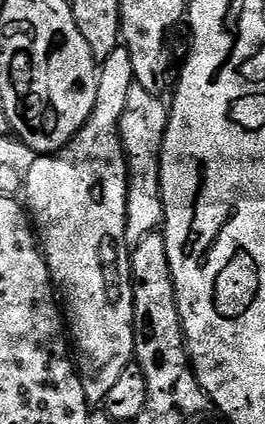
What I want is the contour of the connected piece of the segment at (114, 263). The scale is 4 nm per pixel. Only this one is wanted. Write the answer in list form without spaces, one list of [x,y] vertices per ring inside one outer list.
[[[120,46],[116,50],[112,50],[112,54],[104,57],[98,69],[96,106],[92,110],[88,122],[70,139],[70,143],[65,148],[59,150],[59,152],[35,155],[33,157],[34,161],[30,164],[30,169],[24,172],[24,192],[26,188],[26,200],[24,199],[24,204],[28,209],[29,215],[32,217],[32,224],[36,229],[36,235],[40,241],[42,254],[46,257],[50,279],[60,289],[60,296],[64,301],[64,312],[68,317],[69,339],[72,341],[73,347],[77,351],[79,348],[82,351],[83,358],[86,359],[86,365],[81,365],[80,375],[82,377],[82,385],[84,386],[84,394],[91,405],[94,406],[101,405],[106,401],[108,393],[112,390],[112,386],[116,386],[116,381],[120,379],[120,374],[124,374],[124,370],[131,367],[132,361],[136,356],[134,346],[134,282],[130,274],[132,248],[129,243],[126,245],[126,236],[128,237],[126,211],[128,210],[129,166],[126,163],[126,154],[122,148],[121,134],[119,132],[121,115],[124,114],[125,103],[128,102],[128,92],[133,88],[135,83],[132,58],[128,54],[128,50],[125,46]]]

